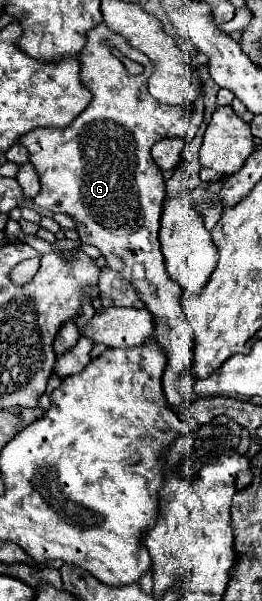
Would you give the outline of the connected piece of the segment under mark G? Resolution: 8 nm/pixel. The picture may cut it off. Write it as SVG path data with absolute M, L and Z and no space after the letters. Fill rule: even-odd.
M99 23L97 27L91 29L91 33L87 33L87 41L85 47L81 49L79 61L81 61L81 81L93 93L93 99L87 105L87 109L81 111L77 119L63 129L37 127L19 139L29 149L31 163L35 165L41 179L41 191L33 201L39 207L45 207L53 213L71 215L77 221L77 233L81 241L95 245L107 259L107 265L119 271L127 281L131 281L137 287L141 299L147 303L147 309L155 317L155 343L167 355L167 367L163 373L165 397L169 405L181 407L197 399L193 393L195 377L191 371L193 333L191 333L189 319L181 309L183 289L175 281L171 281L171 277L167 277L163 265L163 253L159 249L159 217L165 203L165 177L151 157L151 147L153 143L165 137L185 137L189 129L191 111L187 107L159 103L155 97L147 93L147 81L155 71L153 61L145 57L145 53L141 53L139 49L133 49L129 43L125 43L125 37L113 33L105 23ZM105 43L115 45L121 55L141 63L145 67L143 75L131 75L121 63L121 59L105 47Z

